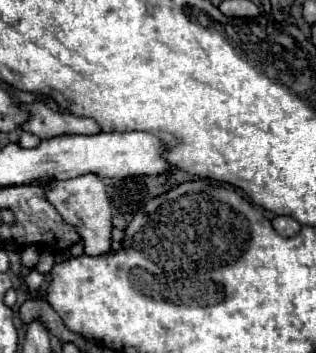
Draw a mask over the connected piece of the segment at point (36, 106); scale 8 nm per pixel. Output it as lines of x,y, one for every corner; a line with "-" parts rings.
32,103
22,107
32,113
32,117
22,125
22,129
34,133
40,139
52,139
60,135
96,135
102,131
94,119
52,111
44,103

